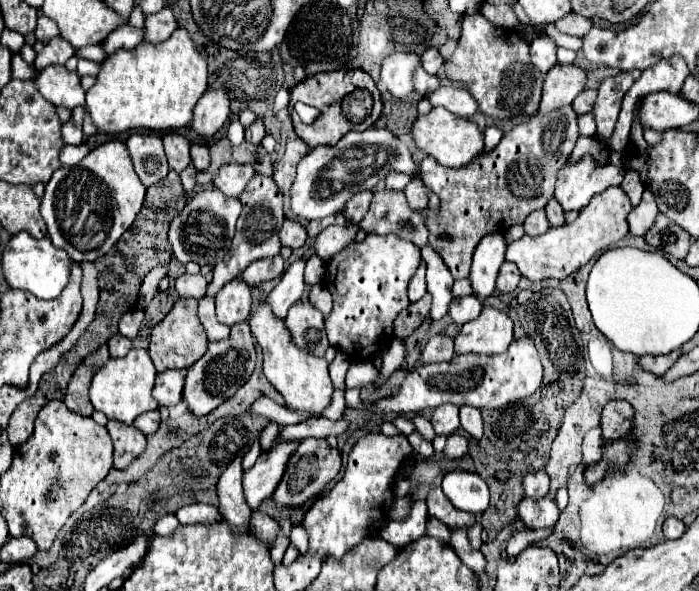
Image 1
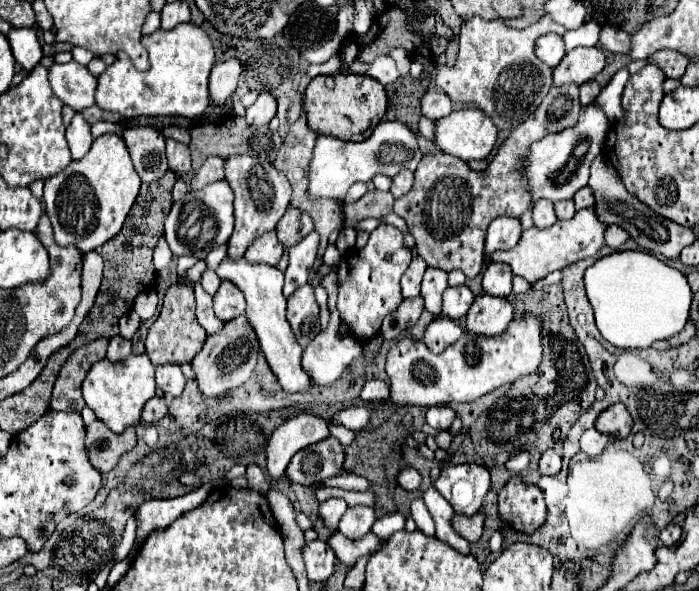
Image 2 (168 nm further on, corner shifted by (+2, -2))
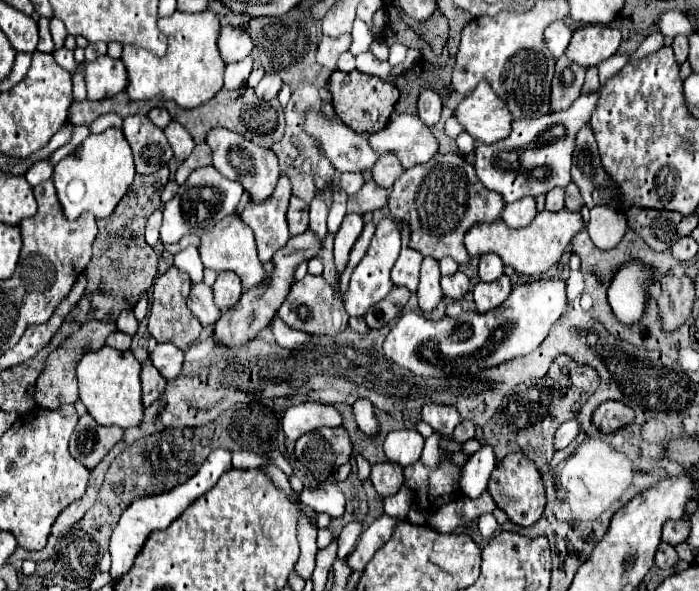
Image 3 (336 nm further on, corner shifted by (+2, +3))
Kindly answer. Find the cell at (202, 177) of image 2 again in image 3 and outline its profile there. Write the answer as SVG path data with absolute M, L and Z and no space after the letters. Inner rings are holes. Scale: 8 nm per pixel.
M206 143L196 145L194 151L192 151L192 155L178 167L174 181L176 181L178 185L182 185L192 171L196 171L196 169L200 169L200 167L208 167L208 165L212 165L212 151L210 151L210 147L208 147Z

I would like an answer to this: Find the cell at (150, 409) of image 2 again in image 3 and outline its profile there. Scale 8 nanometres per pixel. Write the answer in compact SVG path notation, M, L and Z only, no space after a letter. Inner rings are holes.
M146 363L142 367L142 403L144 407L150 407L156 399L160 399L166 391L166 379L150 365Z

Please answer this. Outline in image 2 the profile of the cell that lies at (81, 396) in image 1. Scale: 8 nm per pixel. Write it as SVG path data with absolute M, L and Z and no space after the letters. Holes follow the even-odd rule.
M100 338L72 352L72 356L64 362L64 368L60 368L60 374L56 378L52 398L50 398L52 410L80 412L84 408L84 398L80 392L82 380L90 370L90 366L106 356L106 348L108 348L108 340Z

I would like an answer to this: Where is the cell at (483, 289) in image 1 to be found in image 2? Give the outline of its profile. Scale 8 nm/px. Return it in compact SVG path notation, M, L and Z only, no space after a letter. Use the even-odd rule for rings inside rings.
M498 216L488 226L486 236L486 256L490 256L494 250L510 250L516 246L516 242L522 236L522 224L516 216Z

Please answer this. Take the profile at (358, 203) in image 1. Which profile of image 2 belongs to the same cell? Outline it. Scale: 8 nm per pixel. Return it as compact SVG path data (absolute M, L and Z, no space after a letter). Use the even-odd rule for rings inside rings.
M354 182L346 194L346 202L356 202L368 192L368 186L364 182Z

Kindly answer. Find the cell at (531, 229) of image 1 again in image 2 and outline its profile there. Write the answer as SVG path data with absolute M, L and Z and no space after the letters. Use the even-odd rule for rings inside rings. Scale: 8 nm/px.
M540 200L534 204L534 224L536 228L550 228L556 222L554 204L550 200Z

